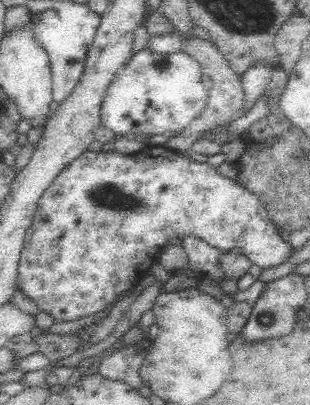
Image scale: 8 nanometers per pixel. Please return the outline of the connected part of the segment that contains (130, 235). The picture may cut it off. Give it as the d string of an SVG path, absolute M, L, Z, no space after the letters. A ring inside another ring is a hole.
M150 144L128 155L117 151L89 151L87 149L59 172L55 180L47 186L47 190L39 198L34 219L27 228L27 232L25 232L24 245L16 276L17 286L23 291L23 294L27 295L27 298L33 300L40 311L52 314L55 323L74 321L88 315L95 315L103 311L108 305L113 305L127 290L135 286L143 275L149 272L151 265L155 264L163 247L171 242L171 238L181 238L185 234L198 236L218 250L231 250L231 248L242 250L242 253L251 259L256 268L262 269L283 264L283 262L289 260L294 251L289 242L281 239L278 228L274 226L268 210L262 202L250 190L247 190L235 180L224 177L218 169L214 169L207 163L201 163L182 156L179 152L168 149L165 145L155 146Z

